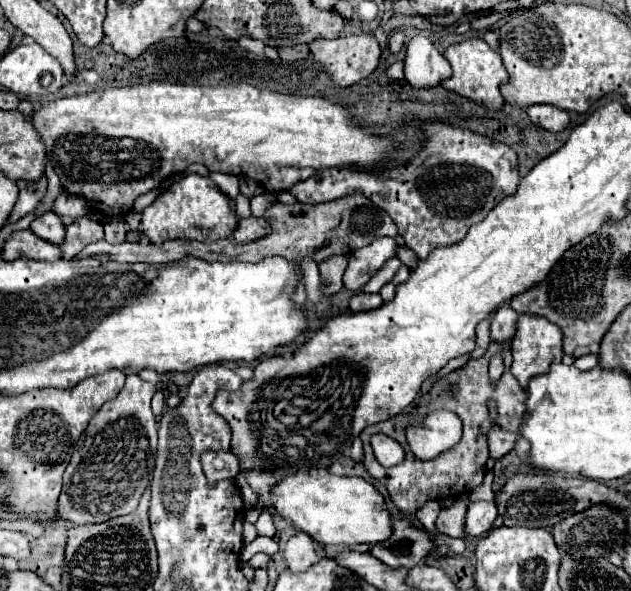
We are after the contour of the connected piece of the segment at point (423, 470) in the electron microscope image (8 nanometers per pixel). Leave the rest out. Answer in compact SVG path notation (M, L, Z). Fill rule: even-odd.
M491 343L489 349L485 351L485 355L481 359L471 359L465 367L449 373L447 377L441 377L427 395L423 395L417 403L419 407L419 417L413 421L413 425L419 425L425 421L425 417L433 411L439 411L439 409L445 409L445 411L451 411L455 413L461 421L463 421L463 439L453 445L451 449L447 449L445 453L429 459L429 461L421 461L413 455L407 439L405 439L405 433L403 433L403 427L405 427L405 415L399 415L395 419L387 419L379 425L371 425L367 429L361 431L361 441L363 441L363 451L365 451L365 469L371 477L375 477L377 481L381 481L383 485L387 485L387 491L391 495L391 501L395 503L395 507L405 513L405 515L415 515L427 501L435 499L435 501L455 501L459 495L465 495L465 493L471 493L475 487L479 487L483 483L483 477L485 477L485 461L489 457L489 449L487 449L487 429L491 427L491 419L489 419L489 399L493 399L497 403L497 421L501 427L505 427L507 431L517 431L519 429L519 423L523 419L523 413L525 413L525 393L523 393L523 387L517 383L517 379L511 375L509 371L509 365L511 365L511 353L509 353L509 345L497 345L497 343ZM493 355L501 355L503 357L503 363L505 363L505 371L501 375L501 381L497 385L491 383L489 379L489 359ZM375 433L383 433L387 437L393 437L395 441L401 443L403 451L405 451L405 461L397 467L391 467L391 469L385 469L383 465L379 465L379 461L375 459L373 451L371 451L371 435Z

